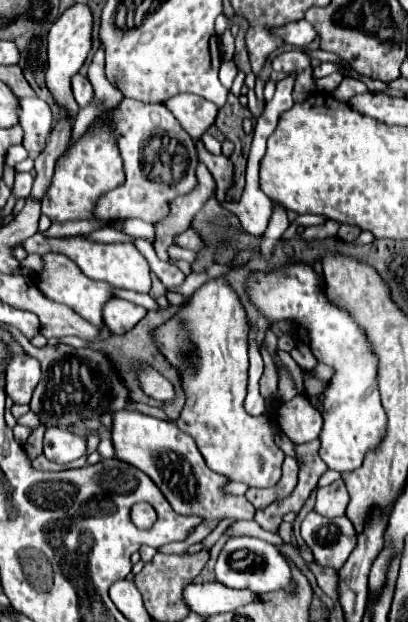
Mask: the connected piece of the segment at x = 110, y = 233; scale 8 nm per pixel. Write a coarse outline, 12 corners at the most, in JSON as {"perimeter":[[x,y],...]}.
{"perimeter":[[114,227],[88,235],[94,241],[122,241],[134,243],[130,235],[116,231]]}

